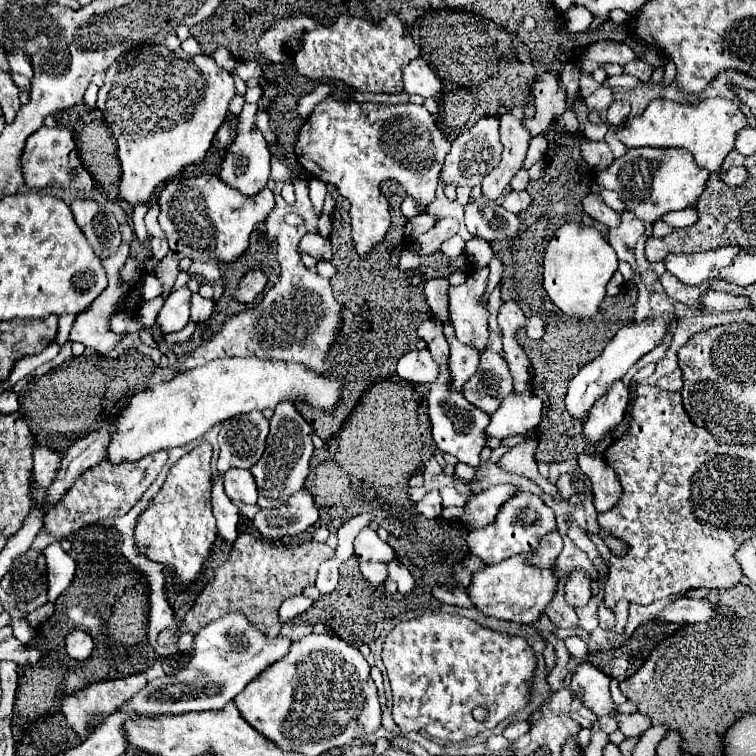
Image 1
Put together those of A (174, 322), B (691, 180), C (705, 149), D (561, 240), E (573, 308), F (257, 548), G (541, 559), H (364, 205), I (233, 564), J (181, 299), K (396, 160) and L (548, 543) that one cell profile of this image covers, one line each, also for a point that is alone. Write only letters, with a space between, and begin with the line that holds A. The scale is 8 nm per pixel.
A J
B
C
D E
F I
G L
H K

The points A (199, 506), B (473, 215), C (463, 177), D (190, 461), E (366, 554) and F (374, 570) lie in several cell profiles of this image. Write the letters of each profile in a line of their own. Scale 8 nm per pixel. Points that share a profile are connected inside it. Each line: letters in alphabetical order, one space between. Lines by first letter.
A D
B
C
E
F

